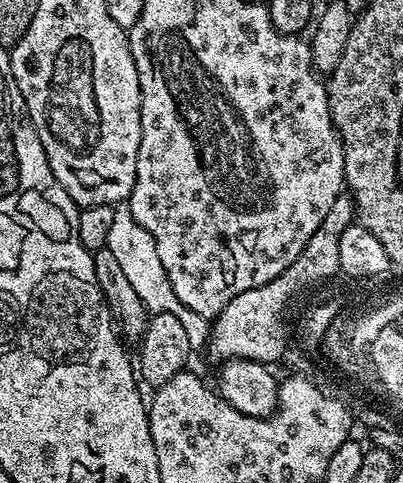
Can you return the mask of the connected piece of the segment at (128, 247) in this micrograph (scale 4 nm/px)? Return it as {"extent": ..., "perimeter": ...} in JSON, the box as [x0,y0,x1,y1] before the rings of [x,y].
{"extent":[108,202,210,349],"perimeter":[[[127,202],[115,204],[114,222],[110,228],[108,249],[114,253],[115,259],[123,274],[127,276],[131,287],[138,293],[141,303],[148,313],[170,313],[178,317],[178,321],[186,329],[186,337],[190,337],[190,345],[193,349],[204,349],[208,346],[208,333],[210,330],[209,320],[202,318],[194,309],[186,309],[182,301],[178,301],[178,293],[170,285],[170,277],[166,277],[166,269],[162,269],[162,260],[158,258],[158,245],[154,245],[154,237],[134,221]]]}

